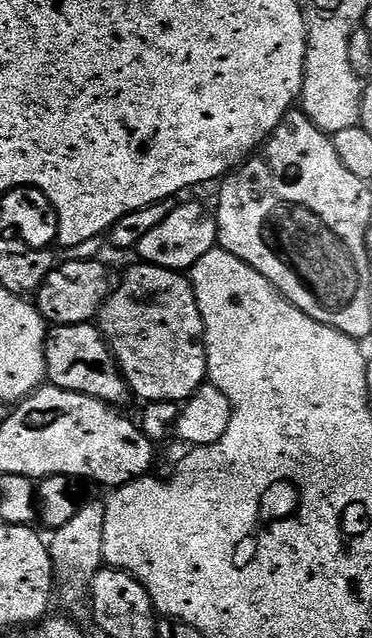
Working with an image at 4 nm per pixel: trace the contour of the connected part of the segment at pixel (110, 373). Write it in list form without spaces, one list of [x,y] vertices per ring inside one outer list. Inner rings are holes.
[[[96,325],[54,326],[45,339],[45,373],[48,381],[67,392],[79,392],[95,400],[121,404],[127,395],[125,377],[117,367],[117,360],[109,343]]]

